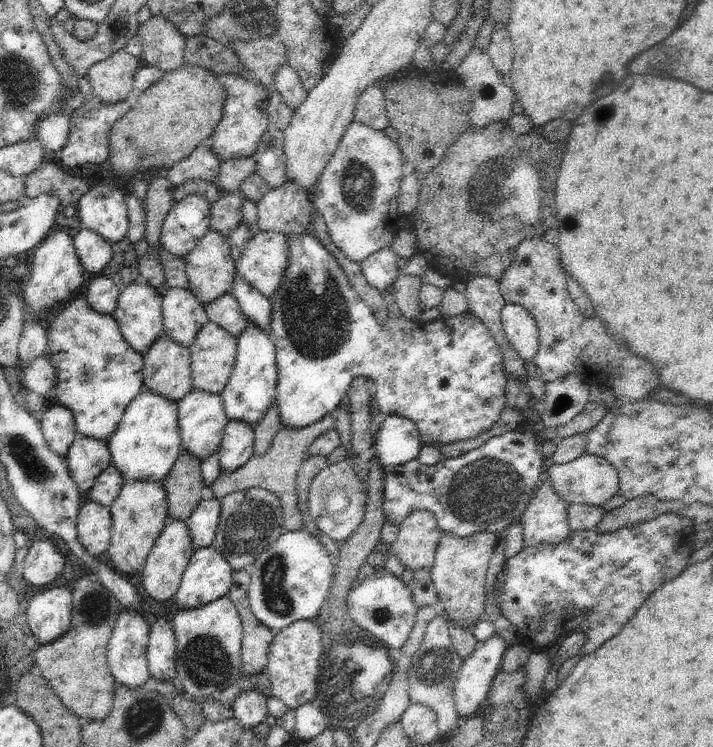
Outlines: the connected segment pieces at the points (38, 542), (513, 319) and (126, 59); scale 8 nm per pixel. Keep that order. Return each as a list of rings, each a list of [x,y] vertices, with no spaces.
[[[49,537],[33,538],[28,547],[28,553],[21,564],[26,582],[38,590],[50,587],[52,582],[60,582],[66,558],[50,542]]]
[[[507,303],[500,312],[500,320],[504,336],[520,358],[533,362],[539,349],[539,328],[536,319],[522,305]]]
[[[120,49],[93,64],[86,74],[95,101],[109,105],[124,102],[135,93],[134,74],[143,65],[142,58]]]

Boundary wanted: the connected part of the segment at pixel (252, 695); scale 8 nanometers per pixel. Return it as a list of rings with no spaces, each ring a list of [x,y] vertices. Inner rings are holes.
[[[256,690],[241,691],[231,706],[233,716],[240,722],[240,726],[252,730],[264,723],[268,714],[266,700],[268,698]]]

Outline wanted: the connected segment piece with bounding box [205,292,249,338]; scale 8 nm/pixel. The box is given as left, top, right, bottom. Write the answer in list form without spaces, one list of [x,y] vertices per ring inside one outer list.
[[[231,292],[208,304],[205,311],[210,321],[225,328],[234,338],[238,338],[248,326],[249,319],[244,316],[240,304]]]

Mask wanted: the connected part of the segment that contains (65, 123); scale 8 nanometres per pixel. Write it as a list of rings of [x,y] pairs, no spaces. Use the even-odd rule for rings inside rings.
[[[71,112],[66,114],[52,114],[52,116],[48,116],[38,127],[35,137],[42,144],[46,159],[55,159],[57,152],[60,152],[66,146],[70,116]]]

